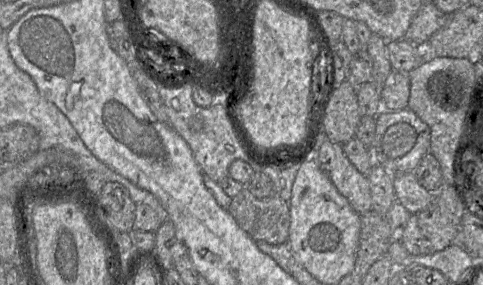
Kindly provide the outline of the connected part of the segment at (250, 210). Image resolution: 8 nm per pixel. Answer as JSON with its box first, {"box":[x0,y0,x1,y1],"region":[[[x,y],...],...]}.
{"box":[227,186,289,245],"region":[[[244,186],[232,198],[227,211],[255,242],[265,241],[278,245],[288,241],[289,203],[277,194],[258,199]]]}

